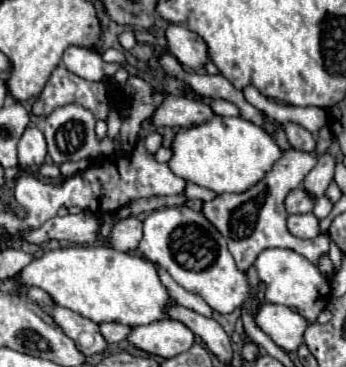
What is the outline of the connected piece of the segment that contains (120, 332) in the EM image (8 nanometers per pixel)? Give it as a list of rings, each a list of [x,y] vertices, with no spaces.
[[[101,322],[101,324],[99,324],[99,330],[101,330],[103,338],[107,340],[107,344],[115,344],[115,342],[125,340],[131,328],[129,328],[129,326],[123,326],[123,324],[109,324],[109,322]]]

